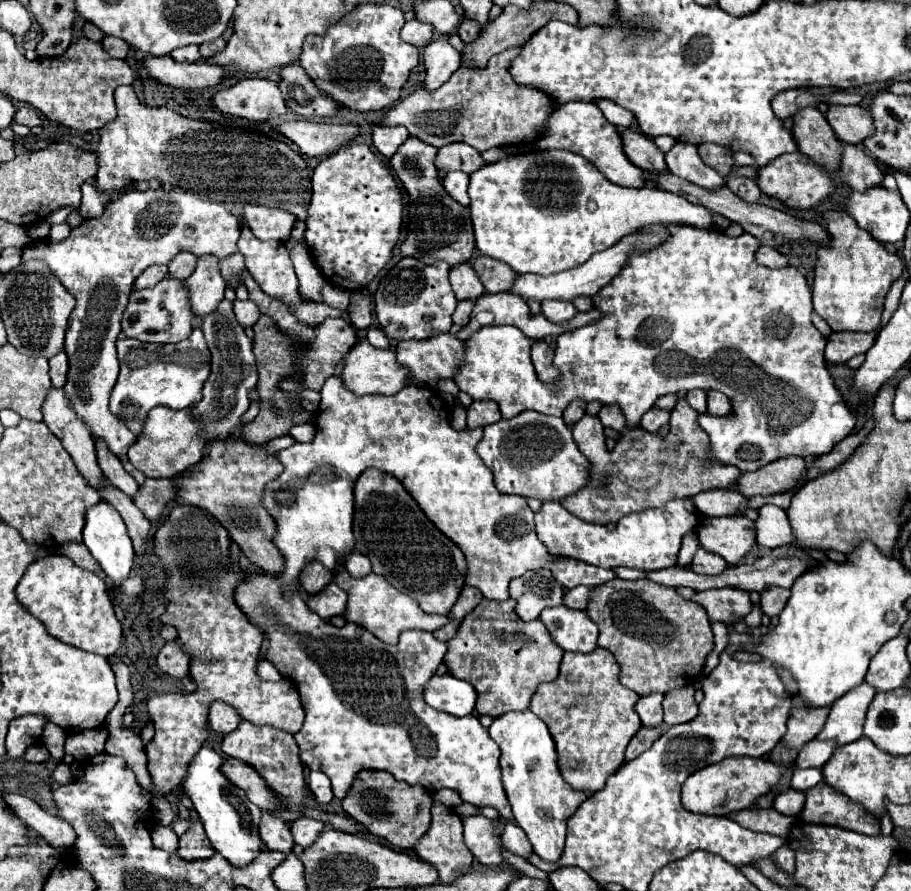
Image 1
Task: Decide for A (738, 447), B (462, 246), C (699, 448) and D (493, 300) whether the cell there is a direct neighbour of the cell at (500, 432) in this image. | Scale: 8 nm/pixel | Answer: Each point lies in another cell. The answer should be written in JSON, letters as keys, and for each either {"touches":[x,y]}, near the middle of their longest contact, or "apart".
{"A":{"touches":[532,410]},"B":"apart","C":{"touches":[585,458]},"D":"apart"}

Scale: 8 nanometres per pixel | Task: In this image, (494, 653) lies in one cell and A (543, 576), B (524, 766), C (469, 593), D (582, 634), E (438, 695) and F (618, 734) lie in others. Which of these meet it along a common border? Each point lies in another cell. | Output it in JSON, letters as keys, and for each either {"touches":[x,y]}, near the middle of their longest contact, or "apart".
{"A":{"touches":[517,613]},"B":{"touches":[512,711]},"C":{"touches":[469,612]},"D":{"touches":[551,634]},"E":{"touches":[467,682]},"F":{"touches":[547,681]}}

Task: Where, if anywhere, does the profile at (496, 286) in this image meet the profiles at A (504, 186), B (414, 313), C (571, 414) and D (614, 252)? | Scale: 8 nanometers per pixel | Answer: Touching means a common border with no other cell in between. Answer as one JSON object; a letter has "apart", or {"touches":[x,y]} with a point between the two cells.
{"A":{"touches":[500,261]},"B":"apart","C":"apart","D":{"touches":[514,282]}}

